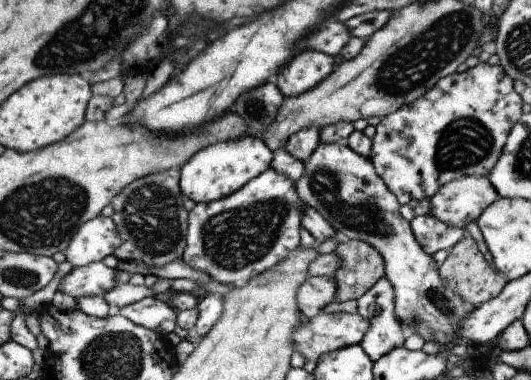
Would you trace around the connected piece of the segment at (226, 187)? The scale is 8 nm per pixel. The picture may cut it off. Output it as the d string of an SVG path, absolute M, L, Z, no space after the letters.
M248 137L216 142L196 152L186 164L179 169L179 188L183 197L194 203L208 204L233 194L247 181L270 168L273 153L258 137Z

